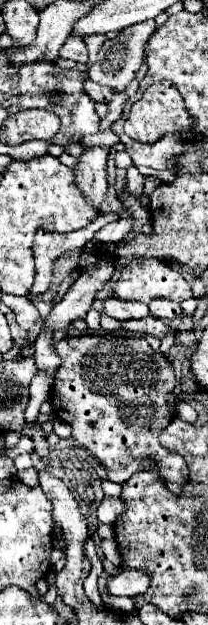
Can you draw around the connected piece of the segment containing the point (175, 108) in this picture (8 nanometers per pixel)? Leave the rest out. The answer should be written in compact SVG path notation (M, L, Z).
M158 81L158 83L150 85L144 91L142 99L132 105L130 115L128 115L126 123L124 123L126 135L130 135L132 139L136 139L140 143L158 141L166 133L184 131L184 129L190 129L190 127L192 127L192 121L188 121L188 111L184 109L184 101L182 101L178 89L170 81Z

